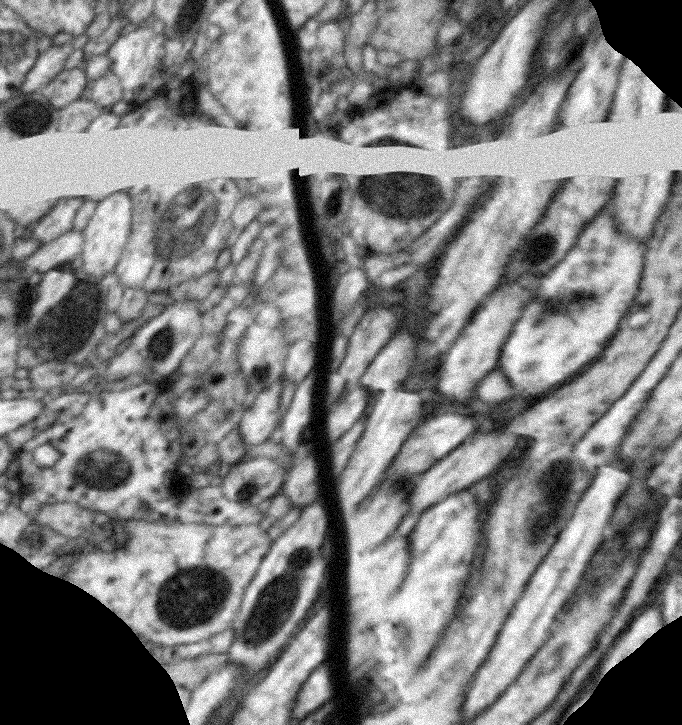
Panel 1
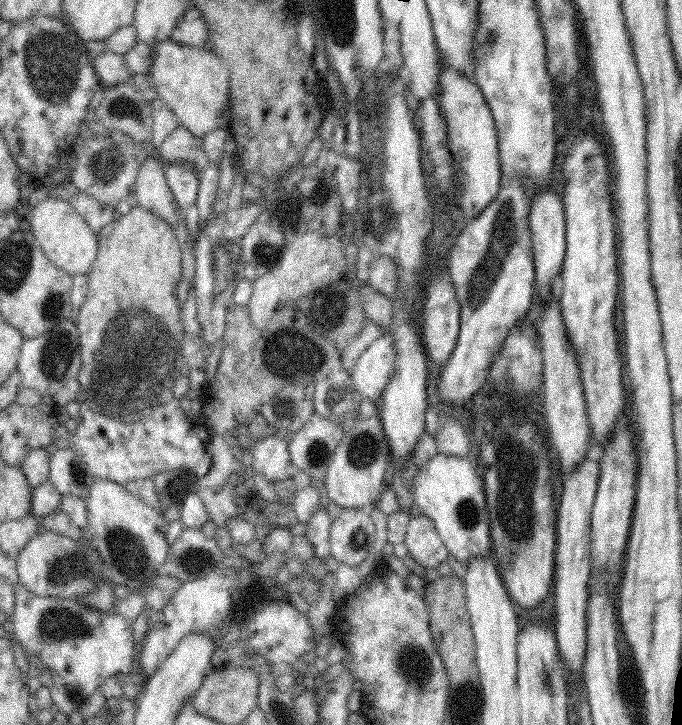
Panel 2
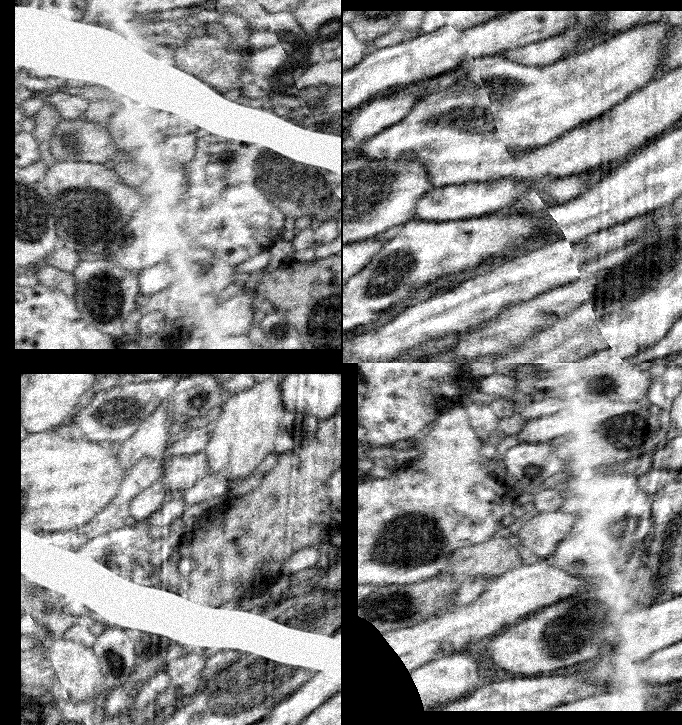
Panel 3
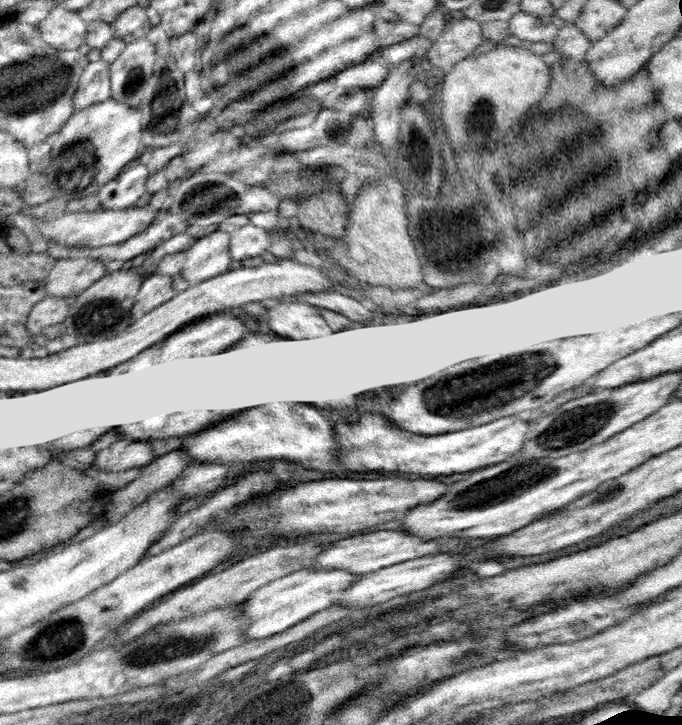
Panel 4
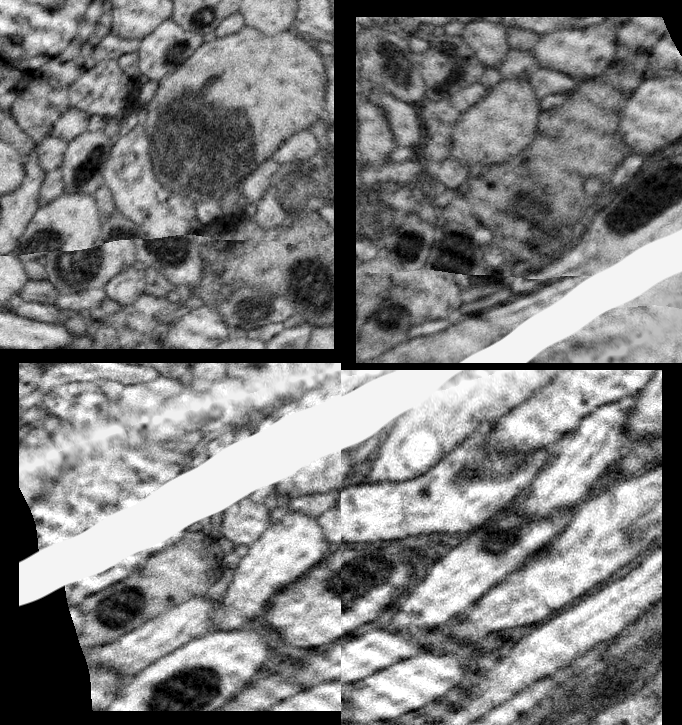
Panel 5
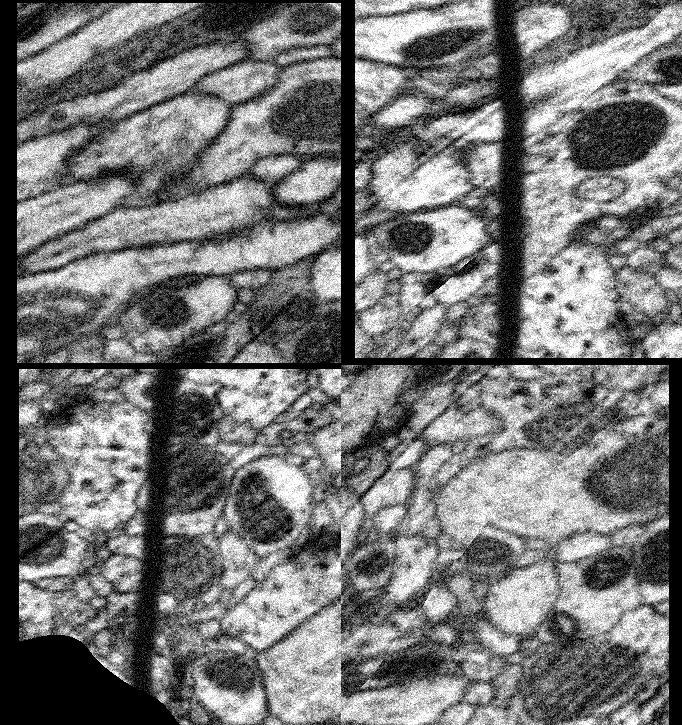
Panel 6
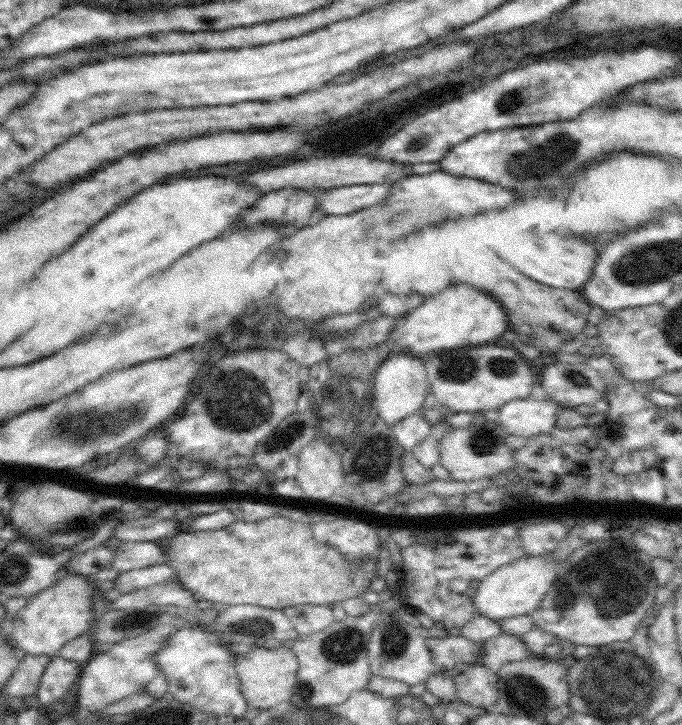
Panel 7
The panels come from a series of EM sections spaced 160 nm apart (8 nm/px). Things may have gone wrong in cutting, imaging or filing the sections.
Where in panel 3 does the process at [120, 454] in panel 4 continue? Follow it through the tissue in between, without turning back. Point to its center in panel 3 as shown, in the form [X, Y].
[541, 534]

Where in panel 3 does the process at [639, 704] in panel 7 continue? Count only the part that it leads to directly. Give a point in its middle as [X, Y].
[79, 139]

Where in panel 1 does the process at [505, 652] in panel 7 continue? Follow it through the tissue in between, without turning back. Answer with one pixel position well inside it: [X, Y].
[75, 117]

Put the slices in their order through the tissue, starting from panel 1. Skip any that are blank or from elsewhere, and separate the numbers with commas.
1, 7, 6, 3, 2, 5, 4

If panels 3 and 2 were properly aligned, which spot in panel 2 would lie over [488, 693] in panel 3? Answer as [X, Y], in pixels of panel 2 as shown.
[560, 648]

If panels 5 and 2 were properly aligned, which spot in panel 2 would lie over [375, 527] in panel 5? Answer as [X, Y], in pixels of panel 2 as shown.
[475, 386]

